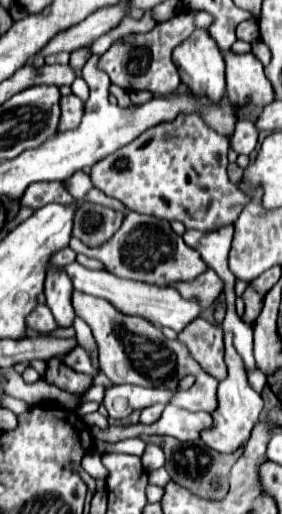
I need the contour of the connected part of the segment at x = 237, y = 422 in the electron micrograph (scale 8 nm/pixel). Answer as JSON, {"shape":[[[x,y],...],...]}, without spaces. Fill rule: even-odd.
{"shape":[[[230,332],[224,334],[224,361],[226,366],[228,366],[228,376],[226,376],[226,380],[220,382],[218,408],[212,412],[212,416],[214,416],[214,428],[202,434],[202,442],[208,448],[212,448],[216,452],[222,452],[222,454],[232,454],[232,452],[236,452],[238,448],[242,448],[248,442],[250,432],[252,432],[254,424],[258,422],[260,412],[262,412],[262,406],[264,406],[262,396],[246,380],[244,362],[240,358],[240,354],[236,352],[234,344],[232,344],[232,338],[234,336]]]}

